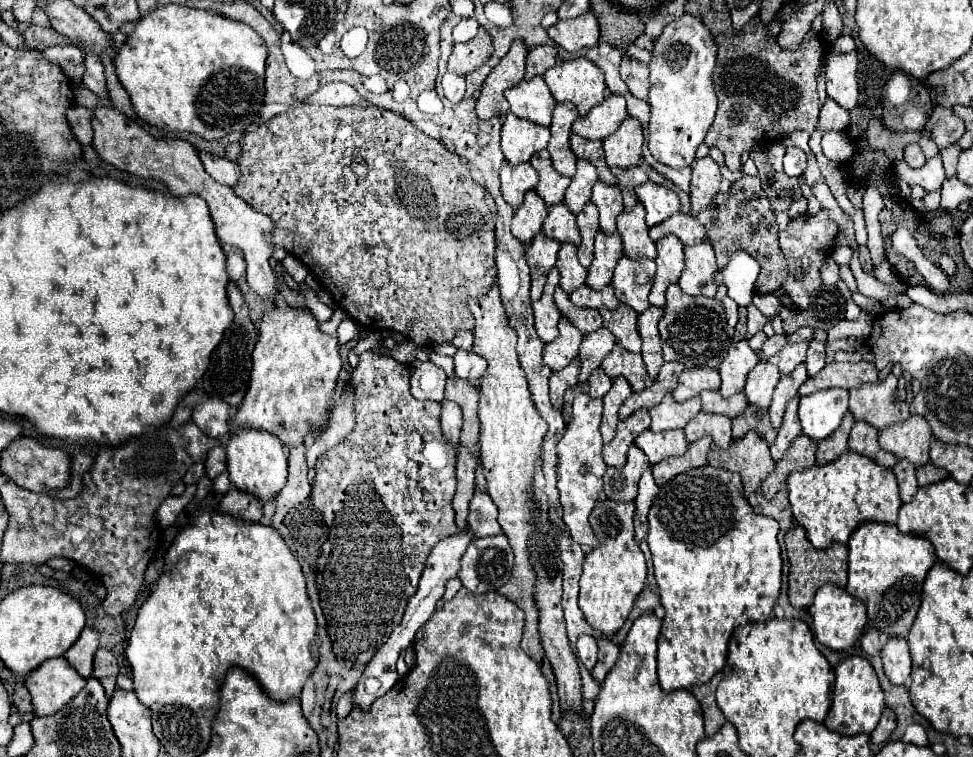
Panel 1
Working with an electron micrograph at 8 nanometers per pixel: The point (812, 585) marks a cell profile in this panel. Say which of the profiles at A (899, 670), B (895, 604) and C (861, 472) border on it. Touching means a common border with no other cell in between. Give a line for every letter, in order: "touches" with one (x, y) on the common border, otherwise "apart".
A: apart
B: touches (846, 565)
C: touches (811, 542)

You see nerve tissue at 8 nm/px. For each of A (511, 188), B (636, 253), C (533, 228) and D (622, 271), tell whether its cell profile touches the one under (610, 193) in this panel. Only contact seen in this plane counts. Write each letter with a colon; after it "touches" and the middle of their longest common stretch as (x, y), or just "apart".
A: apart
B: touches (615, 222)
C: apart
D: apart

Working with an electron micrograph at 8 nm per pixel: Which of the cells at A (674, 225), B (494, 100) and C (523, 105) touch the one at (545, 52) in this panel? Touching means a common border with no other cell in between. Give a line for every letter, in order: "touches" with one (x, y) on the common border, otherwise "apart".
A: apart
B: touches (525, 63)
C: touches (532, 77)

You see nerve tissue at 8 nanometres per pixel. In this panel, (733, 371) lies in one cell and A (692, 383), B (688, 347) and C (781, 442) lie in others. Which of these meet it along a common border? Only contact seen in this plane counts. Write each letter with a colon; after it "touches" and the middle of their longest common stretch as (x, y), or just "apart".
A: touches (720, 379)
B: touches (725, 356)
C: apart

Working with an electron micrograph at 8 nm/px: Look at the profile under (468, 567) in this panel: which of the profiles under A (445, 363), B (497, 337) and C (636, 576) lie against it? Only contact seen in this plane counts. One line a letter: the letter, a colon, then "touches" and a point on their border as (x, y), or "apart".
A: apart
B: touches (513, 560)
C: apart

